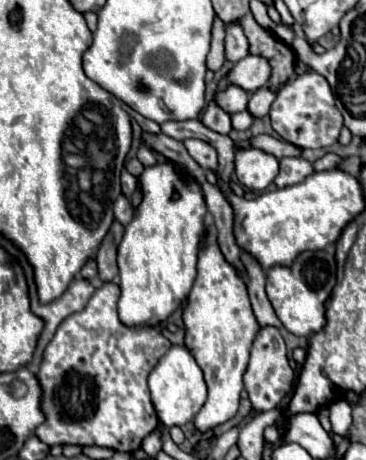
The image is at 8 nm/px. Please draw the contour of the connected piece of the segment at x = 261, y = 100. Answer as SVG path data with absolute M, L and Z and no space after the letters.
M269 85L257 89L257 91L251 95L251 99L249 99L249 111L251 111L255 117L267 115L269 109L271 109L271 103L273 103L275 97L277 97L277 93L279 93L279 89L271 89Z

